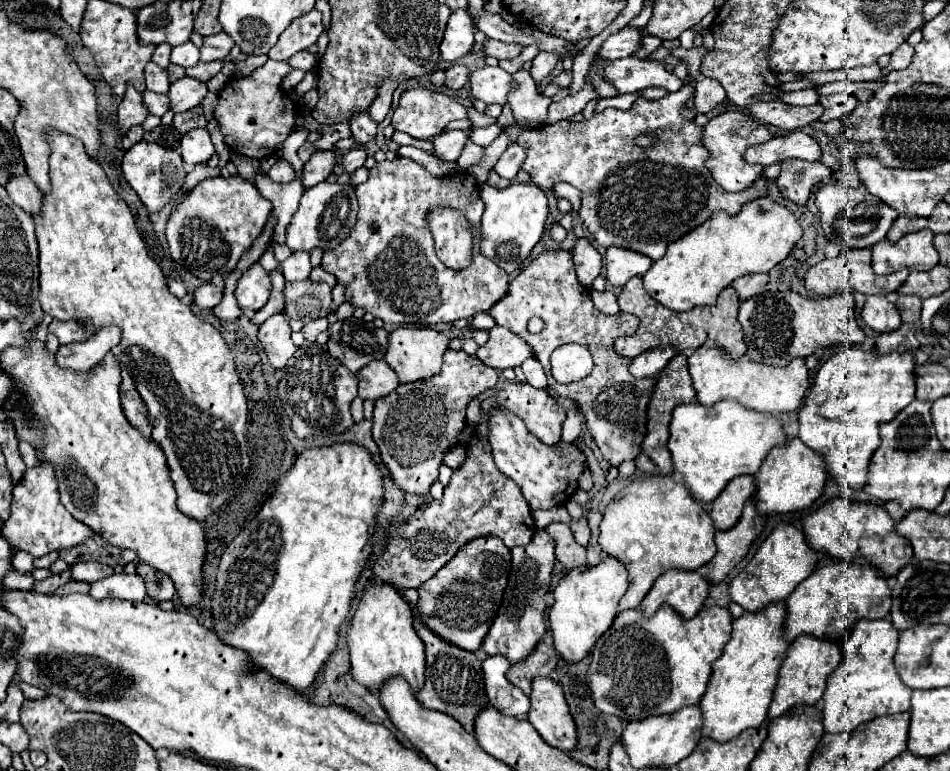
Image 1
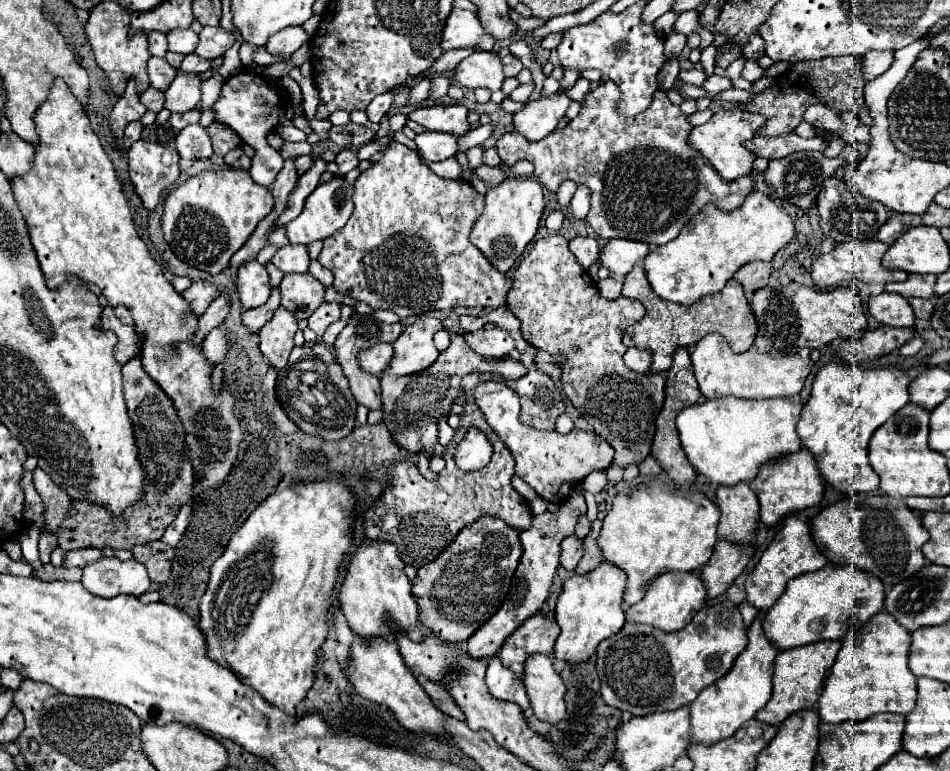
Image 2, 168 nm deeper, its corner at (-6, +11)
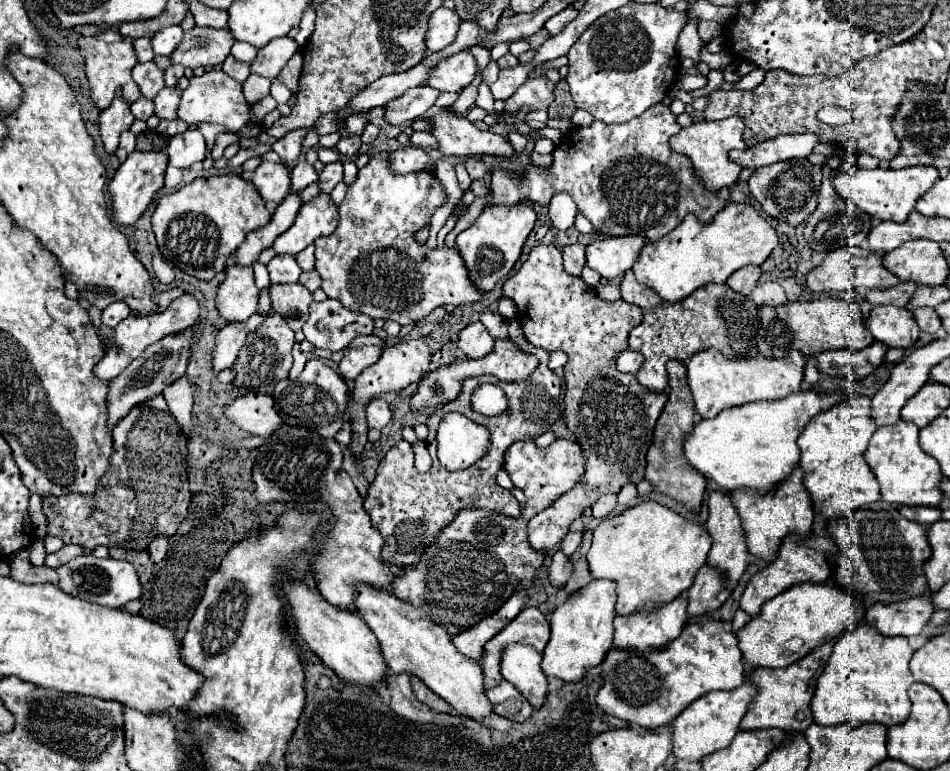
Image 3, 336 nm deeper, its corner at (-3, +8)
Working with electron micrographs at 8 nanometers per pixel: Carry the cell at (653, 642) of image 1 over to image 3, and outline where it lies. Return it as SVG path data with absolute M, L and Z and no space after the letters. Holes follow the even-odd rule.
M703 620L687 624L677 640L663 648L643 648L643 650L631 650L631 648L611 648L601 662L601 678L603 686L595 696L595 702L599 708L603 708L607 714L627 720L633 726L643 728L659 728L665 724L671 724L693 700L699 696L711 692L711 690L733 690L743 684L743 652L739 650L737 636L733 632L725 630L725 622L721 620Z

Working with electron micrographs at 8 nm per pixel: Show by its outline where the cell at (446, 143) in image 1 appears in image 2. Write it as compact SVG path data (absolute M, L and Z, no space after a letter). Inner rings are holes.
M424 131L416 135L416 149L418 155L432 163L432 161L444 161L452 157L458 149L458 139L450 133L434 133L434 131Z

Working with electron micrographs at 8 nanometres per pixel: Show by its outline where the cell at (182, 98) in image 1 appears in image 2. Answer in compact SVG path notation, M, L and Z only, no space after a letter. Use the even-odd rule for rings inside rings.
M178 73L166 89L164 107L172 113L186 113L200 103L200 79L192 73Z

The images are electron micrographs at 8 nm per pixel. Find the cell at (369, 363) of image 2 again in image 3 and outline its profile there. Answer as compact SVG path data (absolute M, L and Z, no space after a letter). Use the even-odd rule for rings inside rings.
M363 346L363 348L355 348L355 350L347 350L343 360L339 362L339 374L345 380L355 380L365 368L369 368L371 364L375 364L381 356L383 346Z

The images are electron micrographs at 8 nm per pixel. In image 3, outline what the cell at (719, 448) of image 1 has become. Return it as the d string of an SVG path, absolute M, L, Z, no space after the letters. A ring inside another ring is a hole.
M797 392L773 402L749 402L735 408L725 408L713 420L699 420L683 438L685 458L703 476L713 478L723 490L753 488L767 492L783 482L797 466L801 450L797 436L805 424L823 408L831 408L845 398L845 392L815 394Z

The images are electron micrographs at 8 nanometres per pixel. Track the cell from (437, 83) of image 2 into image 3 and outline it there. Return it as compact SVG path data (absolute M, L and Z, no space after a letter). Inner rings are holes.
M419 86L419 88L411 88L407 90L401 98L391 100L385 108L385 120L389 124L403 124L407 120L415 120L419 116L423 116L437 100L439 90L431 88L431 86Z

